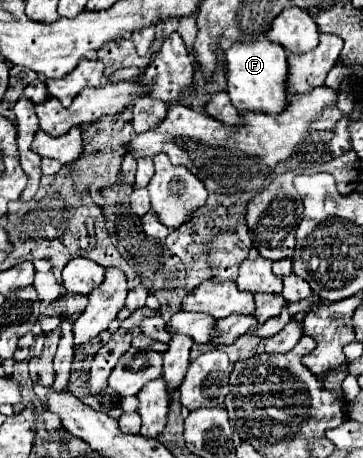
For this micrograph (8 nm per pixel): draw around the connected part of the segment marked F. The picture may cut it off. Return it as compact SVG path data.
M271 40L233 44L225 52L225 60L227 60L227 76L229 76L227 92L235 108L239 108L241 112L251 110L251 112L263 112L269 116L279 116L289 106L289 98L287 98L289 64L287 64L287 54L283 46Z

